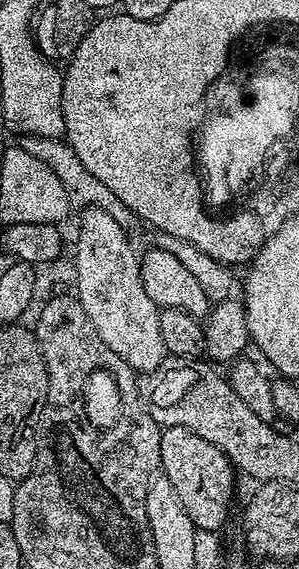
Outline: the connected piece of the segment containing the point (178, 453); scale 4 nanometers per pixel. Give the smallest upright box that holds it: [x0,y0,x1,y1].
[160,427,234,531]

